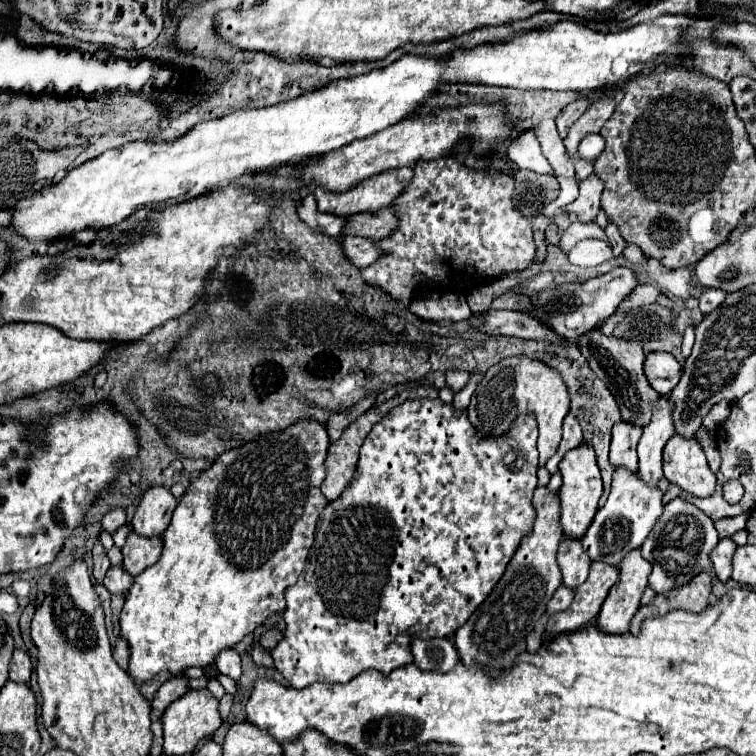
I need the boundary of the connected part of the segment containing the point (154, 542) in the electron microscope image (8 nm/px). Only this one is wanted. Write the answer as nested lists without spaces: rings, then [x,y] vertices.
[[[134,531],[128,535],[126,545],[122,547],[122,555],[124,555],[124,569],[136,577],[140,575],[144,569],[148,569],[150,565],[154,565],[154,561],[160,559],[162,555],[162,539],[160,537],[140,537]]]

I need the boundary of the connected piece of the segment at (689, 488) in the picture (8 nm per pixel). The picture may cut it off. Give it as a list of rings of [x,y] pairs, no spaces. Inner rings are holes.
[[[674,435],[664,447],[664,477],[694,497],[710,497],[716,489],[716,475],[708,467],[698,441]]]

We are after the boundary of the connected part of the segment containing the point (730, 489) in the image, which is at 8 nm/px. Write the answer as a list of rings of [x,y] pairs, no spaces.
[[[738,480],[737,483],[729,481],[723,485],[723,495],[726,501],[729,503],[737,503],[740,501],[743,494],[744,488]]]

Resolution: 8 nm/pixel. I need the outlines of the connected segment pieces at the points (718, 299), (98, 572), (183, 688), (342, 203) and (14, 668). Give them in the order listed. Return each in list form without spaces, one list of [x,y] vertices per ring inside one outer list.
[[[702,289],[702,295],[700,295],[700,311],[704,315],[712,313],[722,301],[724,301],[726,293],[720,293],[720,289]]]
[[[100,541],[94,545],[92,557],[94,557],[94,569],[92,569],[92,575],[94,575],[94,579],[96,579],[98,583],[102,583],[104,573],[108,573],[108,569],[112,567],[112,563],[110,563],[108,555],[102,551],[102,543],[100,543]]]
[[[180,675],[180,677],[172,677],[168,679],[156,693],[154,701],[152,701],[152,721],[160,721],[162,713],[166,711],[166,707],[176,701],[178,697],[182,697],[188,691],[188,677]]]
[[[402,167],[374,175],[346,193],[328,193],[324,189],[316,189],[314,197],[322,213],[350,217],[354,213],[390,207],[408,187],[408,181],[412,181],[412,169]]]
[[[16,649],[14,657],[12,657],[12,665],[10,665],[10,681],[16,683],[30,683],[30,675],[32,675],[32,661],[30,657]]]

